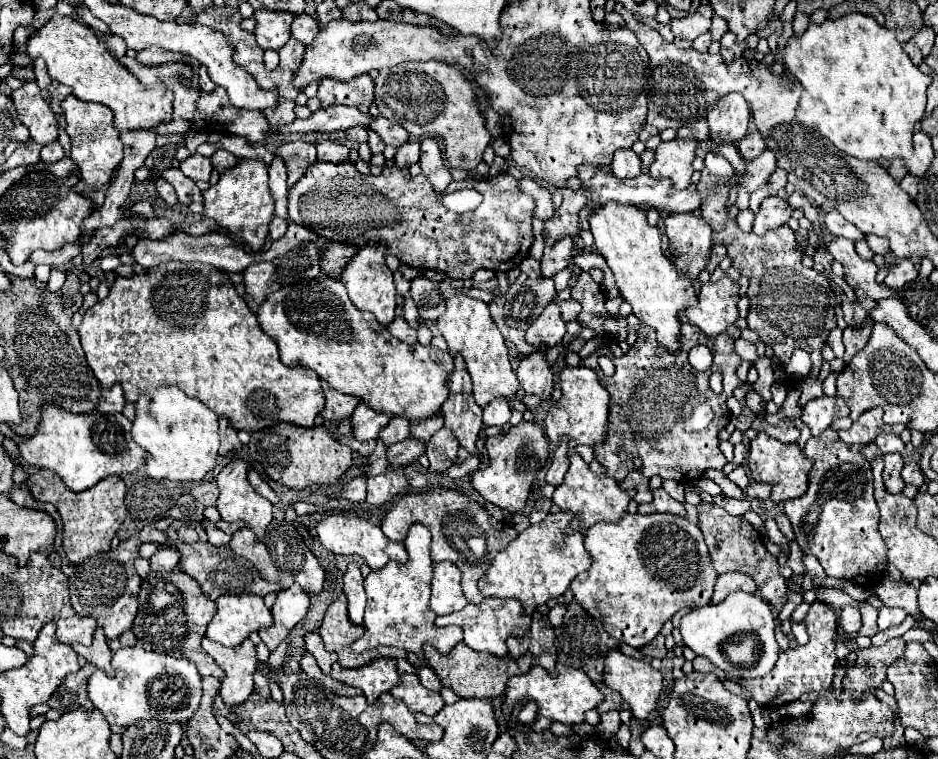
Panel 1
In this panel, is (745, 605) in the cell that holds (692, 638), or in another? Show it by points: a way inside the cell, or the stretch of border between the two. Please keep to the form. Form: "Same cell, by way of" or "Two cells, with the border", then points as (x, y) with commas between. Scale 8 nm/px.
Same cell, by way of (718, 620)

